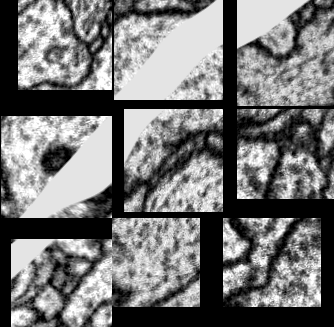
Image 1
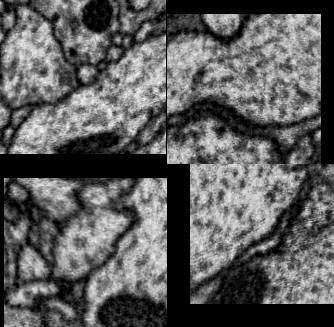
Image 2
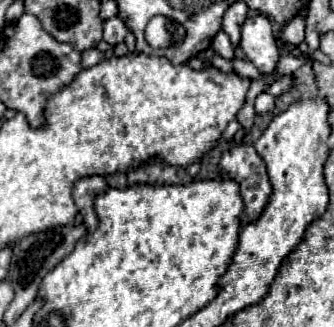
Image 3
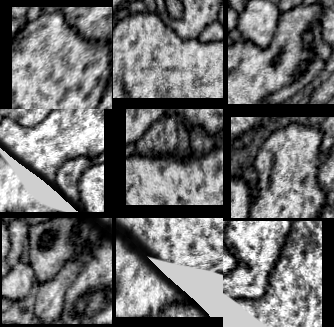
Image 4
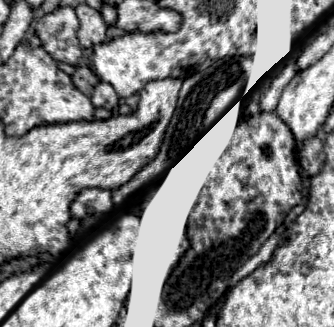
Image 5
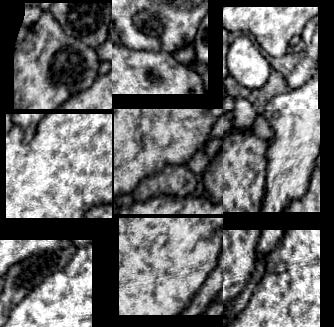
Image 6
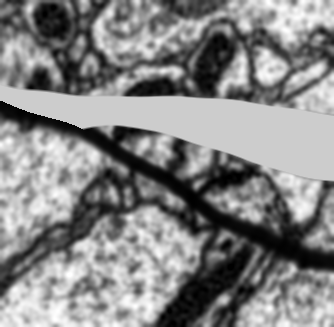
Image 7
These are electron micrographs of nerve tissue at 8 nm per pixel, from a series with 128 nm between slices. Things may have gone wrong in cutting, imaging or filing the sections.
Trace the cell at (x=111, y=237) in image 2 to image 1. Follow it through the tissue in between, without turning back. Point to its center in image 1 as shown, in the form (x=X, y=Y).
(x=98, y=288)

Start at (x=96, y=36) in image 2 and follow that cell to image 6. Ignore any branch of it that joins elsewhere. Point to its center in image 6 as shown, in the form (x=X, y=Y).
(x=83, y=10)

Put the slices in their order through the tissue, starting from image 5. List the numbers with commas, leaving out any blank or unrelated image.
5, 7, 6, 3, 4, 1, 2

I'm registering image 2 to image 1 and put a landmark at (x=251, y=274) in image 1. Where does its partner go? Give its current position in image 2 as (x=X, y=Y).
(x=273, y=251)

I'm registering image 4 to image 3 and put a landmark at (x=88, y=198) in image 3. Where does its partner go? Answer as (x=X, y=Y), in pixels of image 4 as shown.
(x=76, y=184)

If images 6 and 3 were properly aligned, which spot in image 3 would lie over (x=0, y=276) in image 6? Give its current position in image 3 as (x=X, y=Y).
(x=13, y=257)

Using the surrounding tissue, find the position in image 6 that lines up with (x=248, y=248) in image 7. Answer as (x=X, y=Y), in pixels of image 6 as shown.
(x=229, y=268)

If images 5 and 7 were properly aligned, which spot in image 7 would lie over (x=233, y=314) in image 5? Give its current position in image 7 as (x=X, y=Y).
(x=239, y=325)

